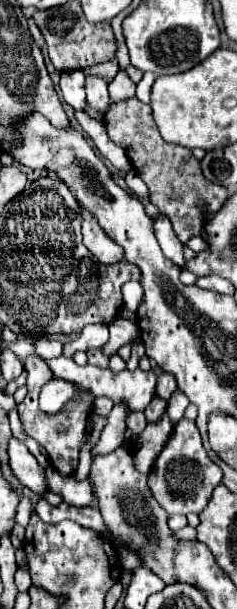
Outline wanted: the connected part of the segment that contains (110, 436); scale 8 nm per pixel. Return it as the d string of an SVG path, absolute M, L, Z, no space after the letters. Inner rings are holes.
M118 405L114 407L108 417L106 417L106 427L102 429L102 435L100 435L100 441L94 445L92 449L92 461L96 455L108 455L112 453L116 447L120 447L120 443L124 441L124 429L126 429L126 423L124 423L124 409Z

